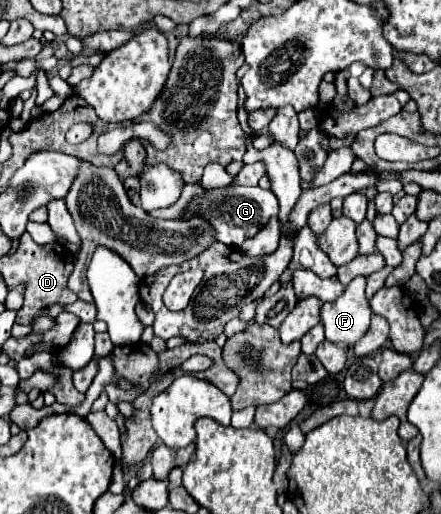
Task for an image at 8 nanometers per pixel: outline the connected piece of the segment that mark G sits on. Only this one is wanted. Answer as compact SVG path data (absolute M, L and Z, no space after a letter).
M230 185L220 189L206 189L202 195L196 195L188 203L179 218L192 219L194 215L206 215L206 221L210 223L216 241L226 243L228 247L240 247L248 237L254 237L272 215L278 215L278 199L270 189L262 187Z

